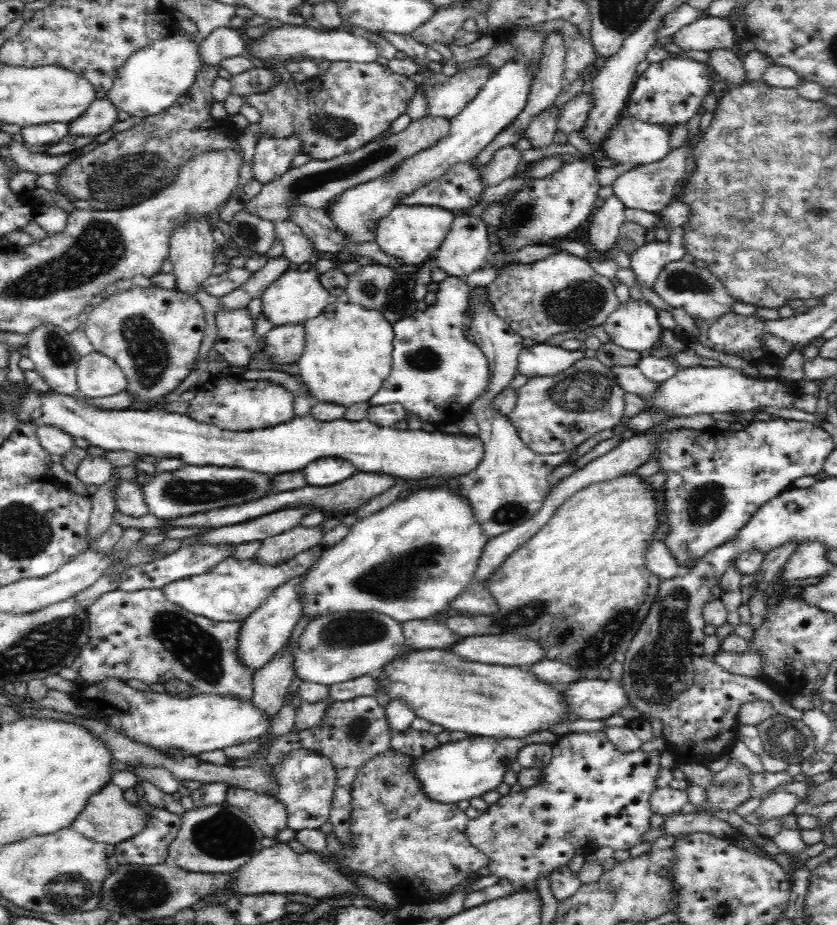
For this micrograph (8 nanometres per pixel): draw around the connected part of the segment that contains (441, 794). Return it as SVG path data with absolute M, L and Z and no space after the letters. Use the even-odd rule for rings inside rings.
M540 731L539 734L528 735L527 739L493 739L488 737L468 735L465 740L441 744L435 751L415 758L414 771L422 781L423 792L432 800L444 804L458 803L460 800L480 798L489 790L496 790L502 782L506 766L502 760L517 758L519 751L531 744L553 745L559 736L550 731Z

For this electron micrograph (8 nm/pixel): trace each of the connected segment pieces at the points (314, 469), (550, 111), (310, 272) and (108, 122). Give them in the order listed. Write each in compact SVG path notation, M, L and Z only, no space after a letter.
M328 457L311 462L301 472L309 486L324 487L339 484L354 476L358 470L347 460Z
M552 104L532 118L532 122L524 132L524 136L530 140L531 148L542 150L553 144L552 140L557 132L556 123L561 108L562 106L555 108Z
M306 266L290 268L264 290L261 299L263 302L261 313L270 320L270 324L276 326L289 323L303 324L318 316L328 306L332 296L322 286L321 275L316 272L316 266Z
M107 97L94 99L91 106L87 108L78 118L67 123L70 136L98 136L102 132L111 129L118 121L118 108L112 100Z

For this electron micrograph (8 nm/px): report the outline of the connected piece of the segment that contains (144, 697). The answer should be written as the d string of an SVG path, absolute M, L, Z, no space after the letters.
M114 677L92 685L80 683L69 696L82 711L110 725L126 739L159 751L183 750L192 756L261 738L273 717L251 699L232 697L232 694L198 693L190 698L178 698L164 692L135 690L126 681Z

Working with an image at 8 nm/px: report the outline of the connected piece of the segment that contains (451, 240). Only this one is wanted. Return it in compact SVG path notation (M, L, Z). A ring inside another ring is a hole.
M455 216L450 231L444 236L438 252L434 255L433 265L448 277L467 278L472 272L479 270L490 257L492 240L493 234L489 232L482 216Z

